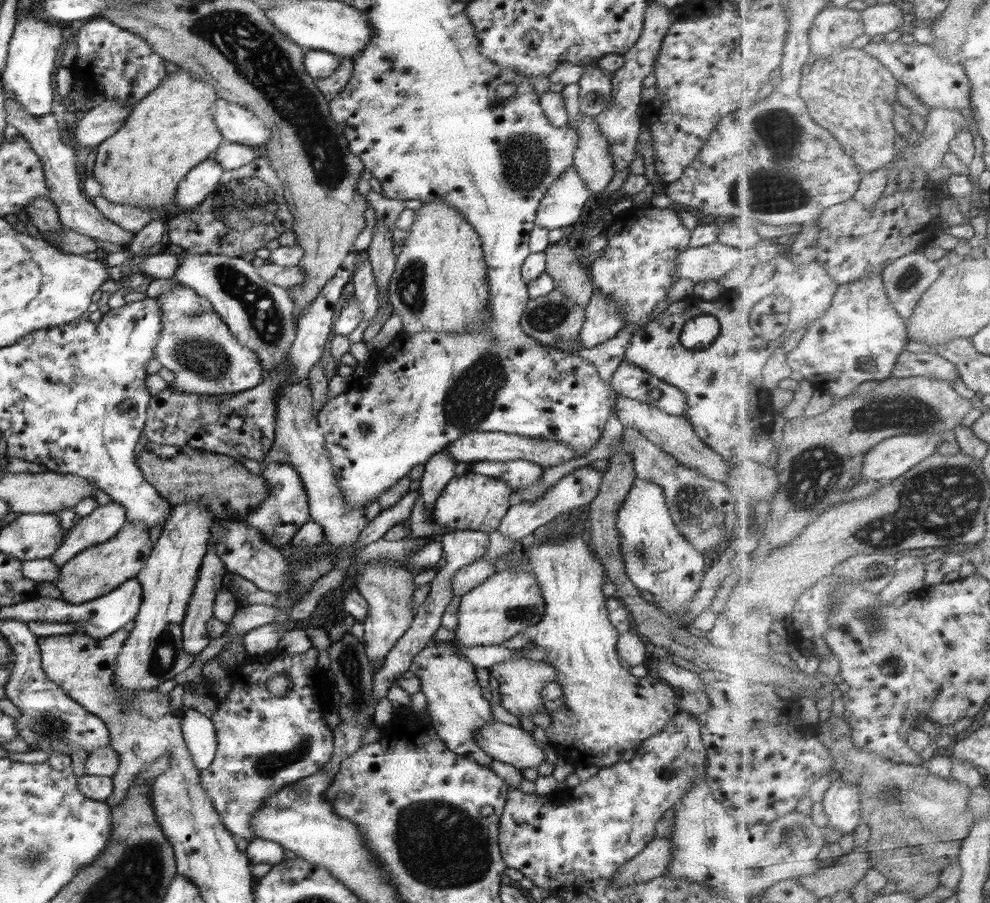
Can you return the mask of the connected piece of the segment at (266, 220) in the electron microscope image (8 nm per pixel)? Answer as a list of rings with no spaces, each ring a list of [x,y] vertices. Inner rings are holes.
[[[261,157],[252,160],[252,163],[244,167],[224,171],[217,188],[202,204],[190,211],[178,213],[172,219],[166,219],[166,223],[170,249],[200,254],[220,253],[229,257],[242,258],[246,252],[256,252],[259,248],[266,247],[267,242],[278,238],[283,232],[292,230],[294,216],[284,199],[283,182],[272,169],[268,158]]]

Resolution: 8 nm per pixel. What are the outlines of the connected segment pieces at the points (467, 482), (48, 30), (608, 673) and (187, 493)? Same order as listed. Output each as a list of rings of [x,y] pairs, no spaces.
[[[471,470],[462,475],[454,475],[444,486],[440,496],[434,502],[433,518],[436,524],[452,530],[480,530],[494,532],[502,517],[513,504],[515,493],[512,487],[502,479],[476,474]]]
[[[32,10],[22,21],[16,19],[9,42],[8,58],[2,69],[1,82],[5,94],[10,94],[12,100],[16,100],[22,106],[22,110],[32,116],[46,116],[52,112],[54,88],[51,76],[60,56],[60,50],[64,46],[67,31],[68,29],[58,20],[36,18]]]
[[[572,523],[569,533],[546,535],[535,539],[536,545],[520,553],[528,560],[531,572],[538,580],[544,598],[544,615],[534,626],[536,638],[533,644],[545,653],[545,661],[555,669],[555,682],[562,687],[563,697],[559,702],[550,705],[549,715],[552,723],[545,730],[548,743],[557,749],[558,755],[567,761],[574,758],[589,760],[599,769],[612,766],[622,761],[622,754],[627,750],[638,751],[644,740],[660,734],[668,722],[680,712],[676,701],[678,691],[662,683],[650,673],[645,678],[636,678],[620,663],[616,646],[620,637],[616,628],[608,619],[605,606],[606,596],[602,586],[606,572],[592,552],[590,542],[583,538],[584,527]]]
[[[148,442],[145,449],[136,454],[136,463],[144,478],[171,505],[202,502],[216,519],[244,521],[268,496],[268,483],[262,474],[249,472],[240,461],[228,455]]]

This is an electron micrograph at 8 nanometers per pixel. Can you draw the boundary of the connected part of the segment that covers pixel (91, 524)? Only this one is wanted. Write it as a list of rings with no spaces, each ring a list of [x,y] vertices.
[[[114,500],[98,504],[90,514],[81,518],[68,532],[62,545],[50,555],[56,568],[66,564],[84,548],[110,540],[126,524],[126,508]]]

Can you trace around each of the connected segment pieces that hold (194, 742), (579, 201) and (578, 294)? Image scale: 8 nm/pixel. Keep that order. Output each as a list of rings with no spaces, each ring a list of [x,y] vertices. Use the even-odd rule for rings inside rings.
[[[187,708],[181,730],[194,766],[200,771],[208,768],[217,750],[217,736],[212,719],[196,709]]]
[[[571,166],[551,184],[542,198],[534,224],[549,230],[573,225],[582,216],[582,209],[590,196],[586,184]]]
[[[565,242],[549,243],[544,251],[548,274],[555,281],[555,288],[566,294],[576,306],[585,308],[596,289],[588,272],[577,259],[575,248]]]

